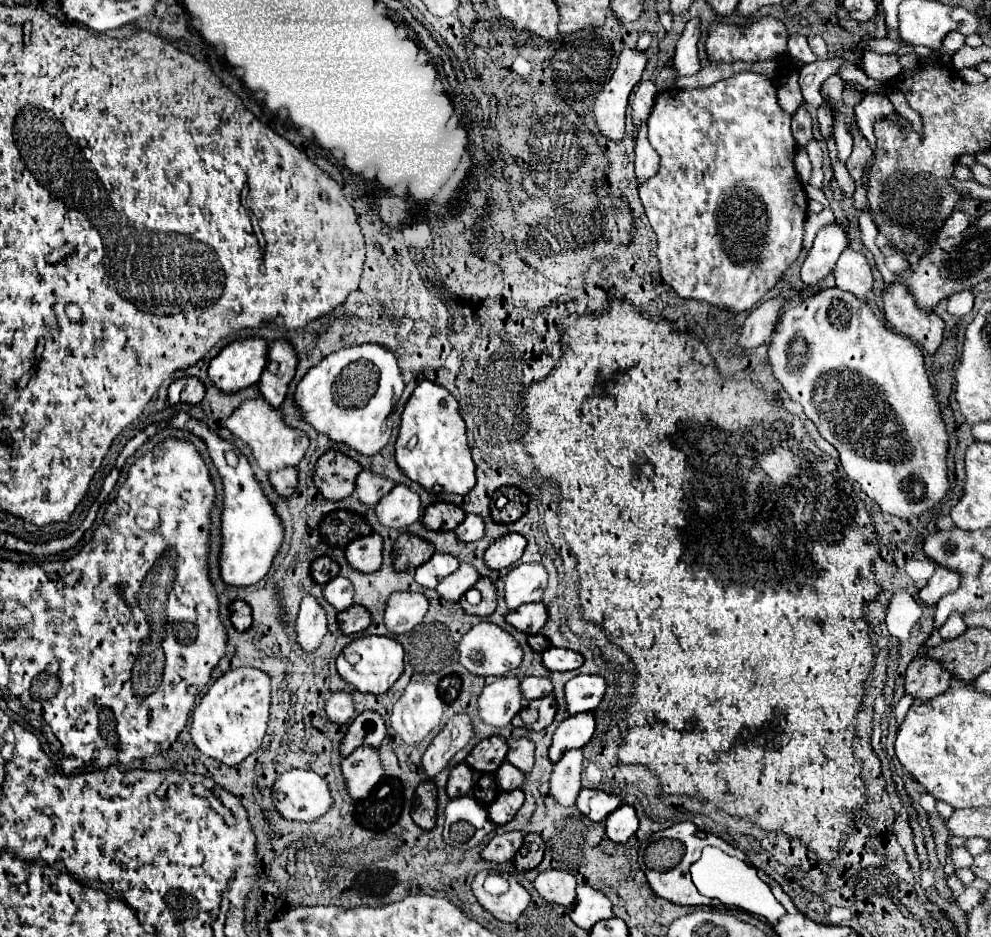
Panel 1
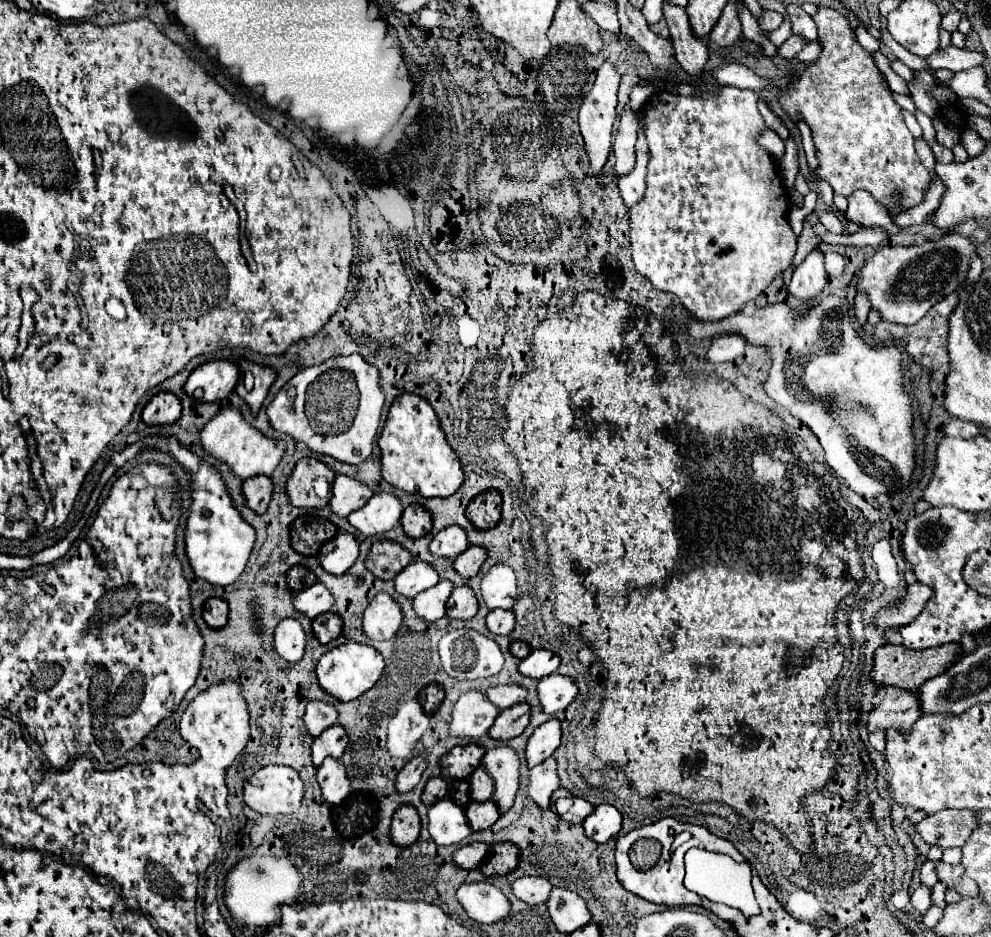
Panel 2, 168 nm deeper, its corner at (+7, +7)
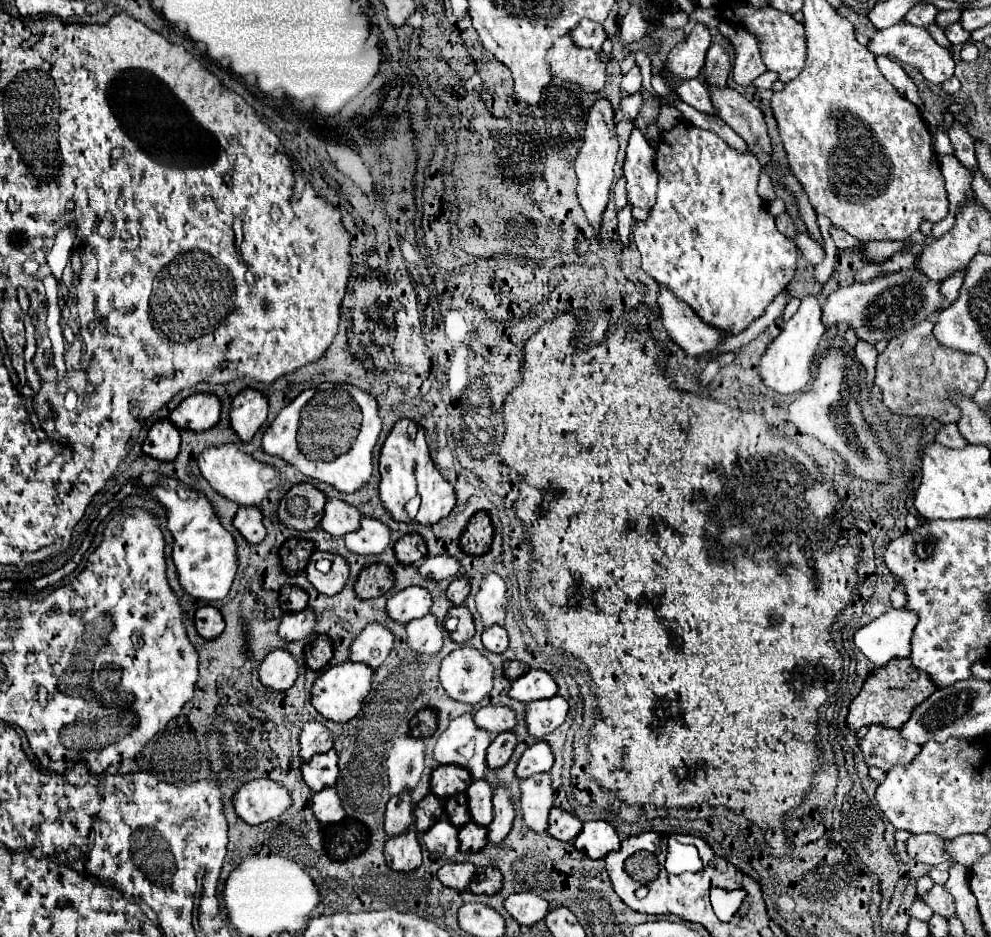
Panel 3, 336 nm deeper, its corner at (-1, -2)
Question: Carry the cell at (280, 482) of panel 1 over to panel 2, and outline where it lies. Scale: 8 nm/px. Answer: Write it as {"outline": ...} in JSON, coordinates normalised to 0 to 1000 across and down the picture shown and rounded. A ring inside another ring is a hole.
{"outline":[[[259,509],[259,511],[245,513],[245,535],[259,550],[267,547],[273,535],[273,524],[275,524],[275,515],[271,509]]]}

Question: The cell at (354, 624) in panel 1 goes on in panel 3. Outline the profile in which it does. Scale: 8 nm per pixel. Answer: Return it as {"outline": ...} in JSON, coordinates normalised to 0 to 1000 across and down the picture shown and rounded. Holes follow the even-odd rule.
{"outline":[[[318,679],[316,685],[308,689],[308,711],[314,715],[324,715],[332,709],[336,700],[336,689],[332,689],[330,679]]]}

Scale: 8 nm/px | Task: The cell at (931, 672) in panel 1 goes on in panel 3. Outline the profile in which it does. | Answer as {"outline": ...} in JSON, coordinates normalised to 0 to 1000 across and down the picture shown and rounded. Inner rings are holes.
{"outline":[[[879,773],[869,790],[869,800],[877,818],[887,818],[897,824],[903,815],[917,815],[927,805],[929,796],[913,790],[909,777],[889,777],[889,773]]]}

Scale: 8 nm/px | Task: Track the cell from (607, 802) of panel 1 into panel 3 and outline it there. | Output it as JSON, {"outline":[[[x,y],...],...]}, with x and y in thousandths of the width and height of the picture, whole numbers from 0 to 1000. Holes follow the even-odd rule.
{"outline":[[[560,860],[554,869],[554,890],[562,896],[570,896],[570,899],[578,899],[582,894],[582,888],[586,888],[588,877],[580,871],[570,867],[568,862]]]}

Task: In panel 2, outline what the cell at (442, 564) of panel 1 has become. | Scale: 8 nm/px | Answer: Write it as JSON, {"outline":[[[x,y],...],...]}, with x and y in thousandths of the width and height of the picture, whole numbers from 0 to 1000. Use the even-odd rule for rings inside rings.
{"outline":[[[413,601],[399,616],[399,631],[411,639],[419,639],[421,633],[437,626],[443,620],[443,614],[431,601]]]}

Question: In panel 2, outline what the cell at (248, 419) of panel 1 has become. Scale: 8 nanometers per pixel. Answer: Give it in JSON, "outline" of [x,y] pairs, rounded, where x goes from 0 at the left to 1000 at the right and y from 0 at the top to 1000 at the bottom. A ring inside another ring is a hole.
{"outline":[[[225,436],[221,439],[203,460],[201,464],[203,477],[207,483],[213,483],[213,488],[225,492],[231,496],[231,501],[235,503],[237,509],[241,511],[251,511],[251,509],[259,509],[259,507],[273,507],[280,498],[280,494],[284,492],[286,486],[286,471],[277,471],[267,466],[265,462],[261,462],[257,456],[253,456],[241,439],[237,436]]]}

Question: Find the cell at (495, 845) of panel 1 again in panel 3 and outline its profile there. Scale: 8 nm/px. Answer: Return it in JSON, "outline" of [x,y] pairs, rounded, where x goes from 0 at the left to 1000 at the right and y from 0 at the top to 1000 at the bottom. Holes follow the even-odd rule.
{"outline":[[[453,920],[449,922],[441,935],[443,939],[453,946],[453,948],[461,948],[461,950],[467,950],[473,946],[473,939],[477,937],[477,931],[481,926],[477,926],[477,922],[461,922],[461,920]]]}

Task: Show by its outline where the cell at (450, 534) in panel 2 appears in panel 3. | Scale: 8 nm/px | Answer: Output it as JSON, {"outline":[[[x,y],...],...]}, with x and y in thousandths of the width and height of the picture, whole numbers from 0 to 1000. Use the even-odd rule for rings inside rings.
{"outline":[[[437,593],[427,598],[423,610],[437,619],[449,619],[449,617],[457,617],[463,610],[463,606],[465,602],[457,593]]]}

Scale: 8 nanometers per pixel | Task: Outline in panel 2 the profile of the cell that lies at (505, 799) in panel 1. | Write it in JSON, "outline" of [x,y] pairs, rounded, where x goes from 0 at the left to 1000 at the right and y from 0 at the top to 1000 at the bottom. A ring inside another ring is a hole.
{"outline":[[[489,855],[489,857],[473,857],[473,861],[469,861],[469,872],[473,876],[473,883],[477,887],[487,887],[493,885],[502,874],[502,863],[497,861],[497,855]]]}

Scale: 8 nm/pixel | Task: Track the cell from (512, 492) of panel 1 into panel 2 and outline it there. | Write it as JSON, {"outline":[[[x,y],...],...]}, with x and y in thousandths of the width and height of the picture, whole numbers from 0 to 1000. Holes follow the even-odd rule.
{"outline":[[[489,524],[475,533],[471,541],[471,554],[481,565],[495,565],[504,558],[506,552],[506,526],[504,524]]]}

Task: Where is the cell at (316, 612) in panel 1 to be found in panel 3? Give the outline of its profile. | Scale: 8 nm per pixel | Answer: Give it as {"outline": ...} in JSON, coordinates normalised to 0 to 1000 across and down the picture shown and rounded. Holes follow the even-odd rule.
{"outline":[[[277,692],[267,700],[267,704],[261,711],[263,728],[277,739],[294,734],[300,721],[302,721],[302,709],[290,692]]]}

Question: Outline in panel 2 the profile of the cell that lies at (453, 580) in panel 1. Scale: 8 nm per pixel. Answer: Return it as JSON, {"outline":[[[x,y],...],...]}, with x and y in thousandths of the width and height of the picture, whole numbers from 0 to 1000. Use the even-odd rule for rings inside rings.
{"outline":[[[443,620],[433,631],[427,631],[417,639],[419,656],[429,665],[439,665],[441,661],[449,658],[449,644],[455,631],[457,631],[457,624],[453,620]]]}

